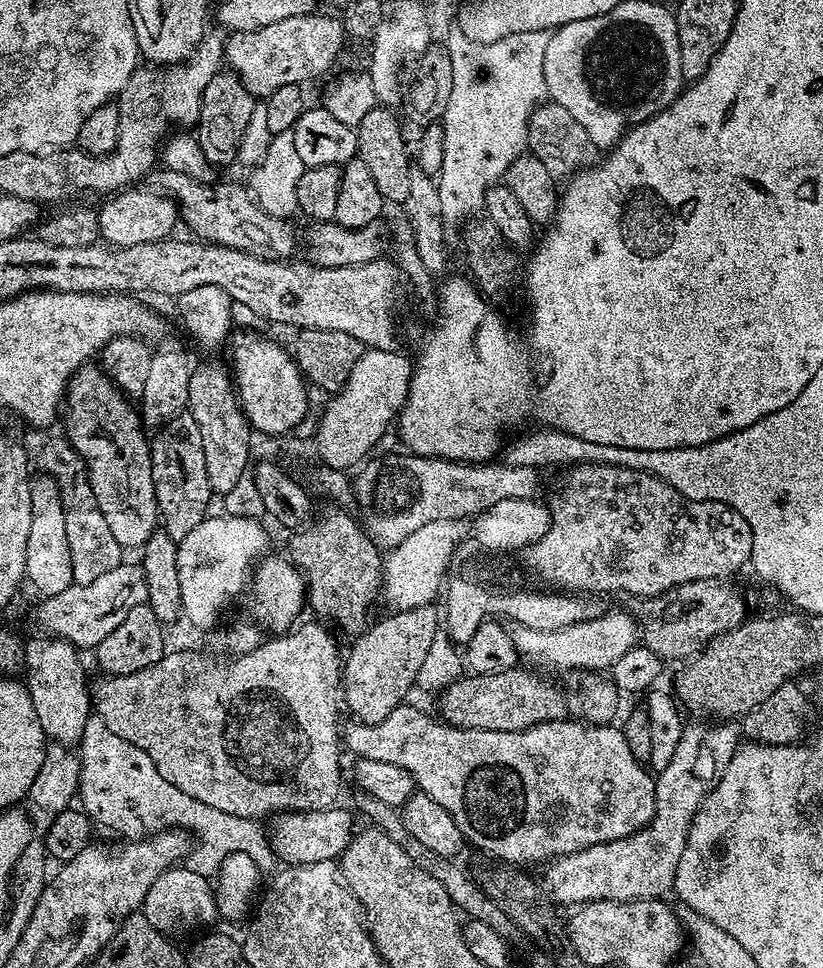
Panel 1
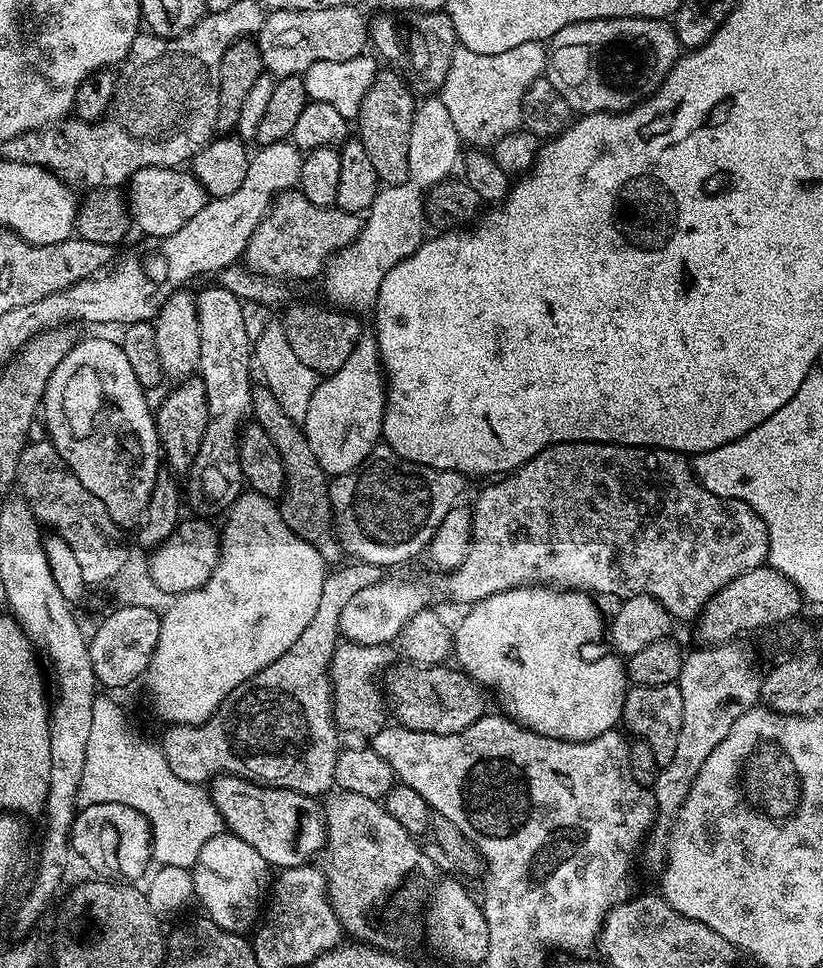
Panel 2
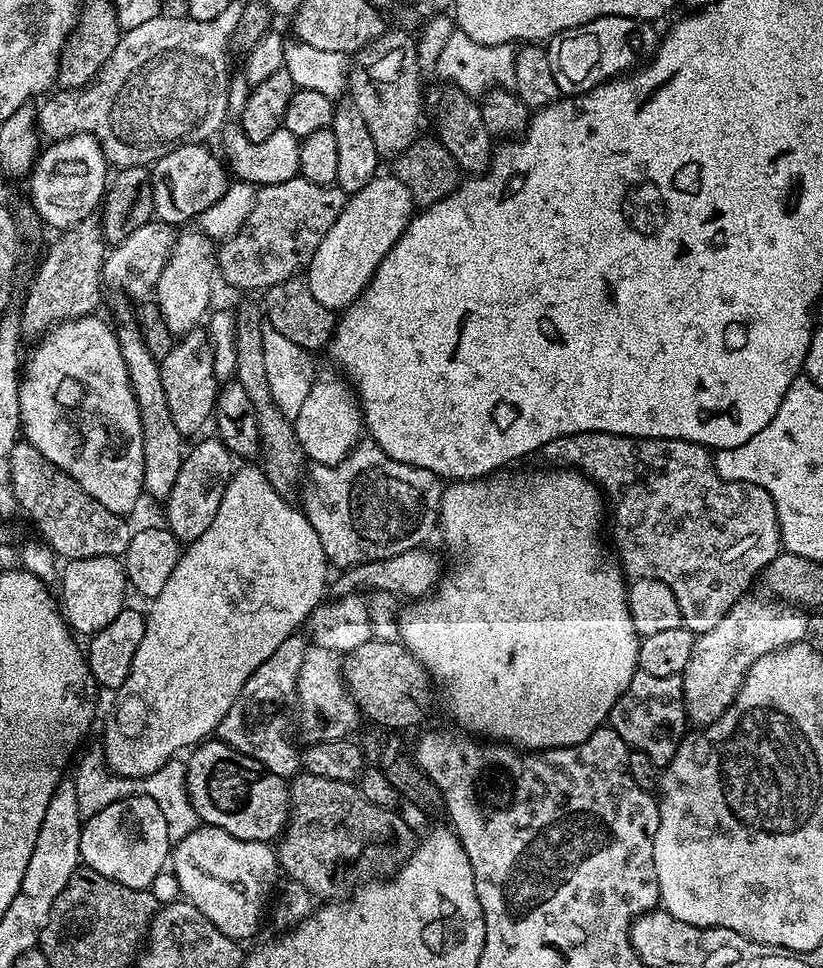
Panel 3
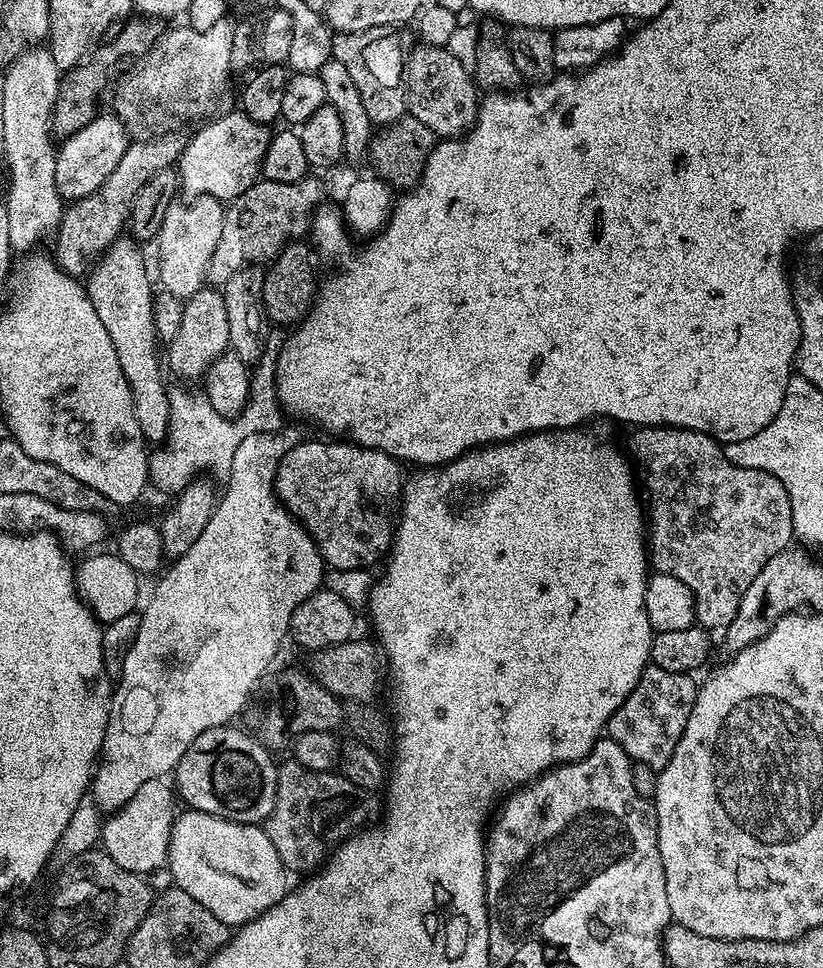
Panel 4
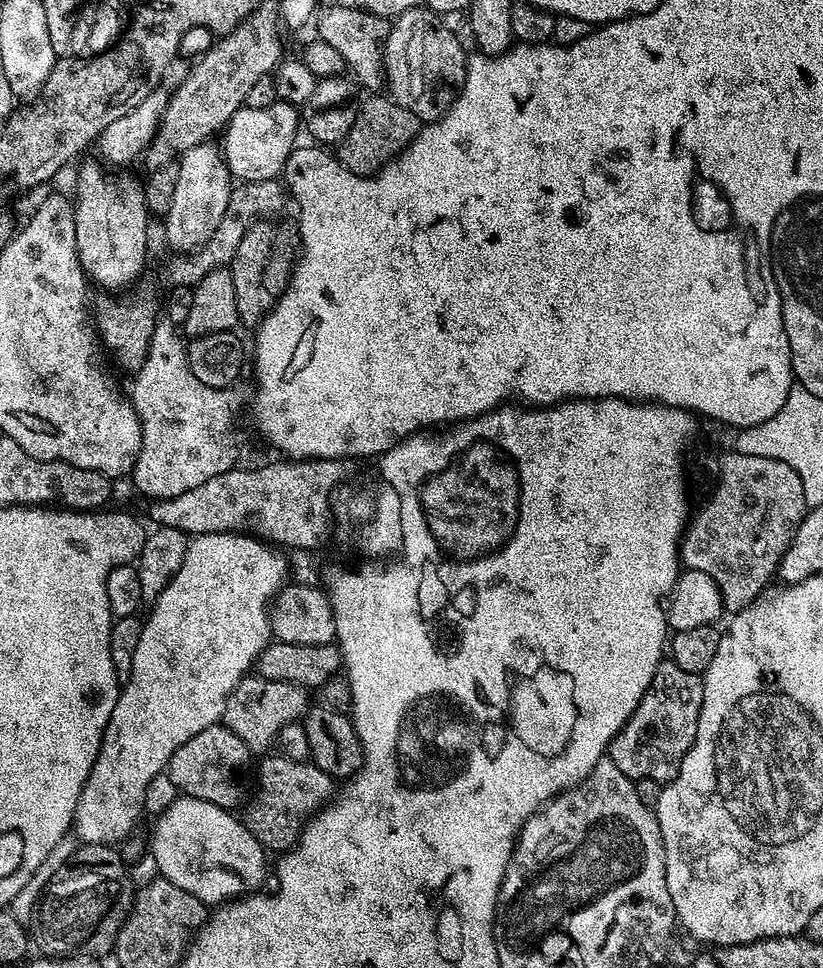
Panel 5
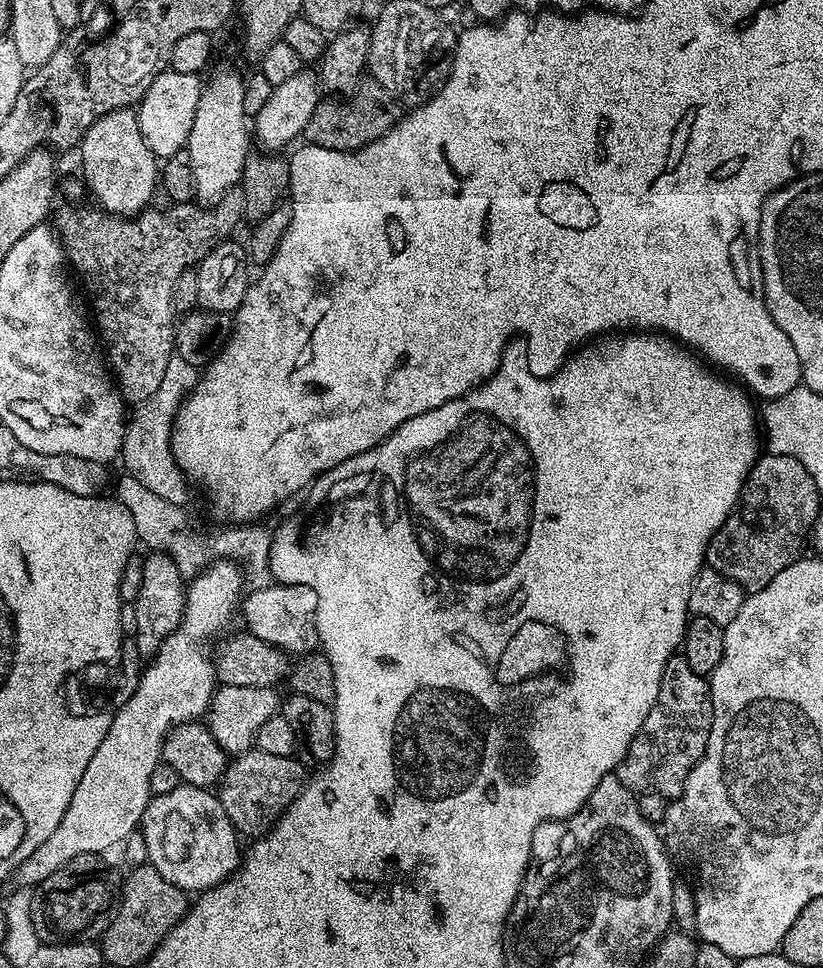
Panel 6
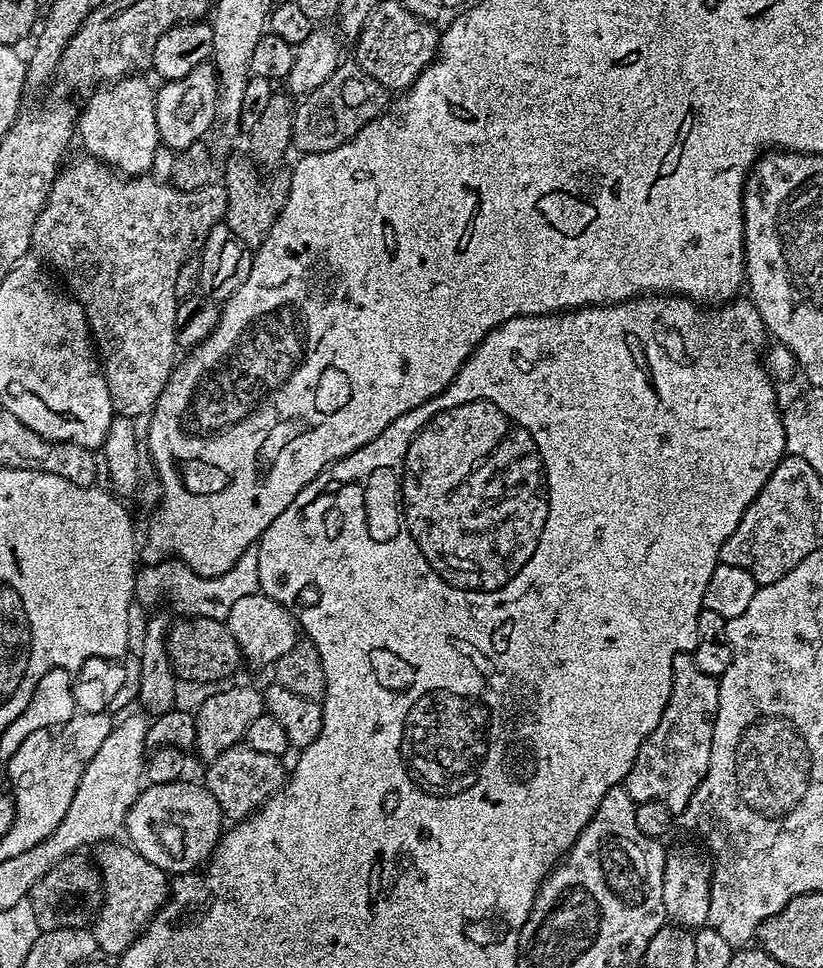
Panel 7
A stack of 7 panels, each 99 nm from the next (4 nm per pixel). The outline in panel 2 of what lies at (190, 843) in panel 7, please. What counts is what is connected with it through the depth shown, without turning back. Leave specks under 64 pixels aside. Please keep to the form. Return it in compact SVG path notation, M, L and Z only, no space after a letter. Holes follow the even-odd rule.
M227 830L221 831L219 836L210 838L202 846L196 864L190 871L196 891L195 899L198 904L200 900L201 906L204 907L203 915L207 919L214 921L218 926L222 926L222 930L230 930L241 934L248 934L253 931L254 925L262 912L262 901L270 888L270 875L268 876L270 866L266 862L266 858L262 858L262 854L258 854L258 850L254 850L254 846L242 842L242 838L233 836Z

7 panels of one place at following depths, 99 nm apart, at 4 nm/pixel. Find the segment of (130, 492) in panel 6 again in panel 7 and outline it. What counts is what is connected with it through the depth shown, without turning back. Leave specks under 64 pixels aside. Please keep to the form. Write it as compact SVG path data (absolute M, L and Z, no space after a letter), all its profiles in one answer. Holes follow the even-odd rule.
M255 547L248 548L230 570L212 577L198 575L175 557L161 560L164 561L160 564L152 564L149 567L143 565L137 569L134 598L139 605L141 603L144 606L152 606L164 599L169 608L180 618L204 617L225 621L230 606L260 589L258 554Z

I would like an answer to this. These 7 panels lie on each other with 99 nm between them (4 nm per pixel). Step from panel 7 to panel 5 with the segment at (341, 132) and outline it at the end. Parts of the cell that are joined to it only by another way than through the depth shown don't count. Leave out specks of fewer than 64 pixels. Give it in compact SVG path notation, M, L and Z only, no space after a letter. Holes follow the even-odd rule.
M372 94L365 104L359 105L356 113L356 121L352 124L352 129L346 134L346 138L335 145L334 155L345 168L357 174L368 174L373 170L385 165L390 160L395 160L401 152L407 148L408 143L411 142L419 134L422 122L414 114L410 114L410 110L406 110L401 104L397 104L395 100L389 98L387 95L376 96L380 94Z

